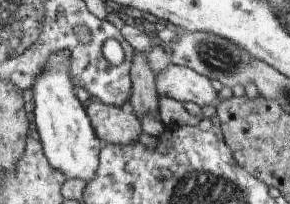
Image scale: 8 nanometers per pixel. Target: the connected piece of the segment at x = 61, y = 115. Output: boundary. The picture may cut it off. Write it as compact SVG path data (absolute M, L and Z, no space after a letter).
M57 52L49 59L43 73L31 87L34 116L44 153L52 166L61 170L67 177L82 179L87 185L92 177L96 176L103 143L96 136L89 113L85 113L81 101L75 97L69 72L71 56L68 52Z

